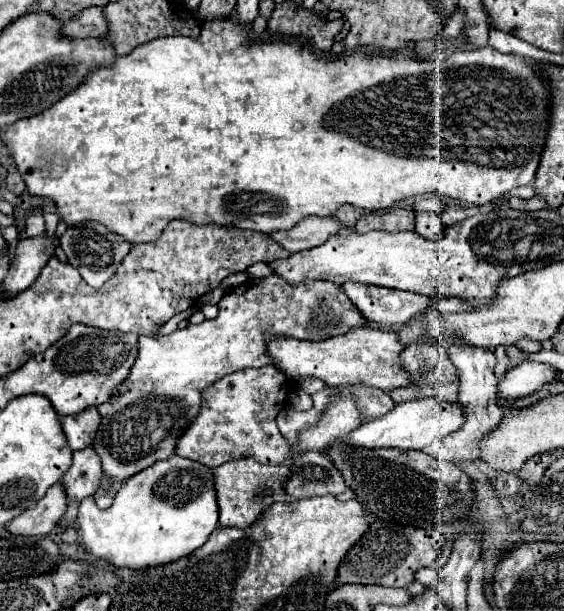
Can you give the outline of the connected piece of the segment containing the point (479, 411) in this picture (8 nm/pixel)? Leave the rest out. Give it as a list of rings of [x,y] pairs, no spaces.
[[[450,347],[448,355],[460,371],[460,403],[462,403],[464,415],[466,415],[466,423],[462,425],[462,429],[452,433],[458,439],[458,443],[452,441],[452,455],[458,461],[474,461],[478,457],[480,439],[486,433],[490,433],[498,425],[500,419],[506,417],[506,409],[498,407],[494,403],[496,385],[498,385],[498,381],[494,377],[496,357],[488,349],[472,349],[472,347]]]

